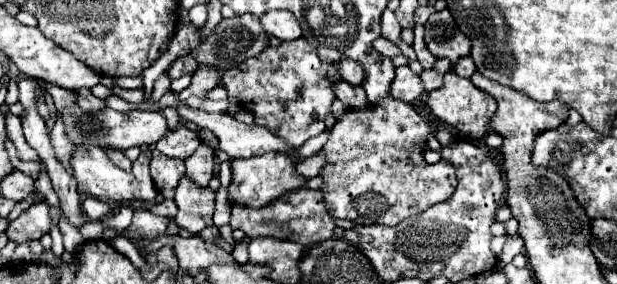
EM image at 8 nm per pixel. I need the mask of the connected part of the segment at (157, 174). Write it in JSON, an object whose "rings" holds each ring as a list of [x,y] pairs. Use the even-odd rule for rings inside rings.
{"rings":[[[153,150],[153,160],[151,160],[151,178],[161,192],[165,200],[173,200],[175,196],[175,186],[185,174],[185,162],[179,158],[167,158]]]}

